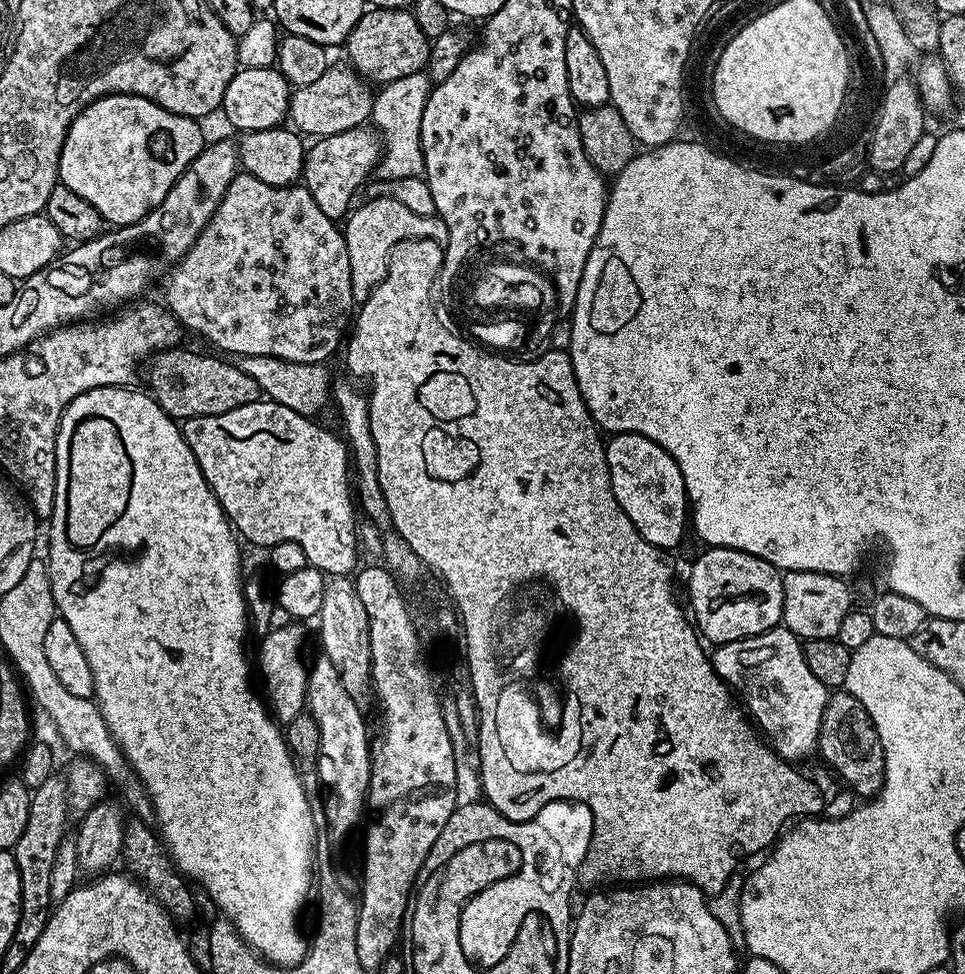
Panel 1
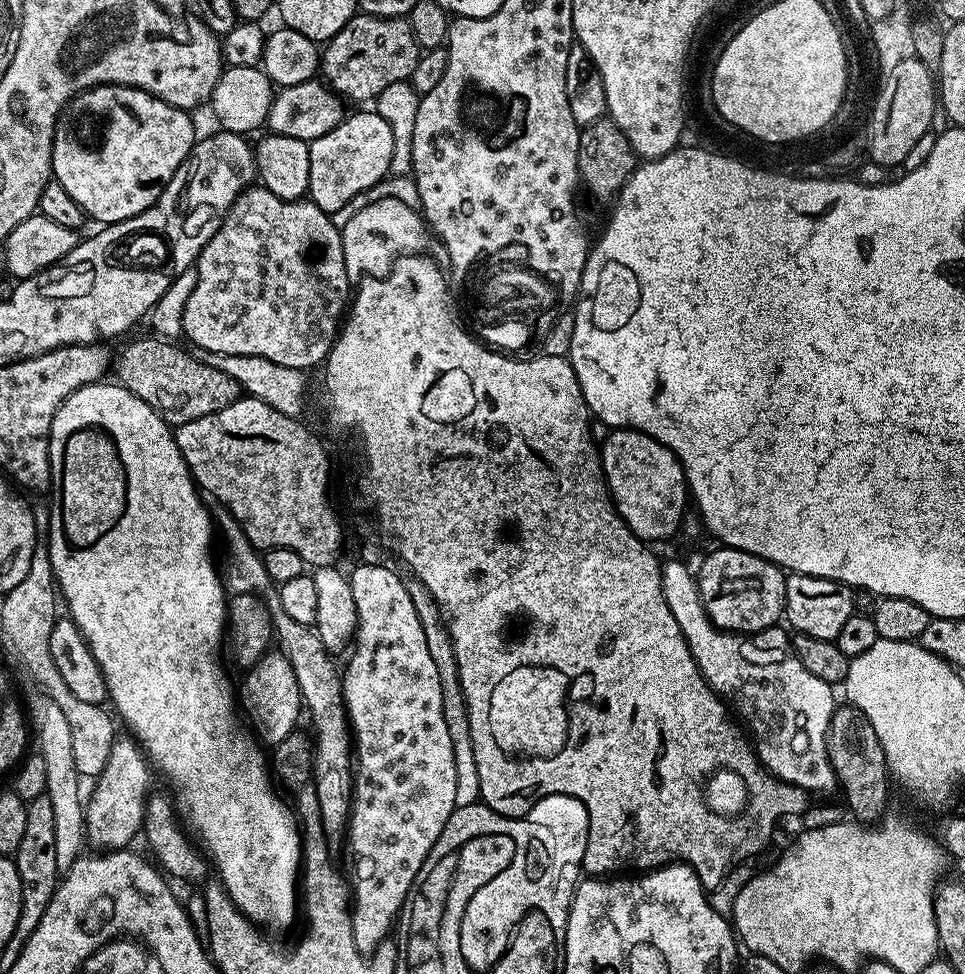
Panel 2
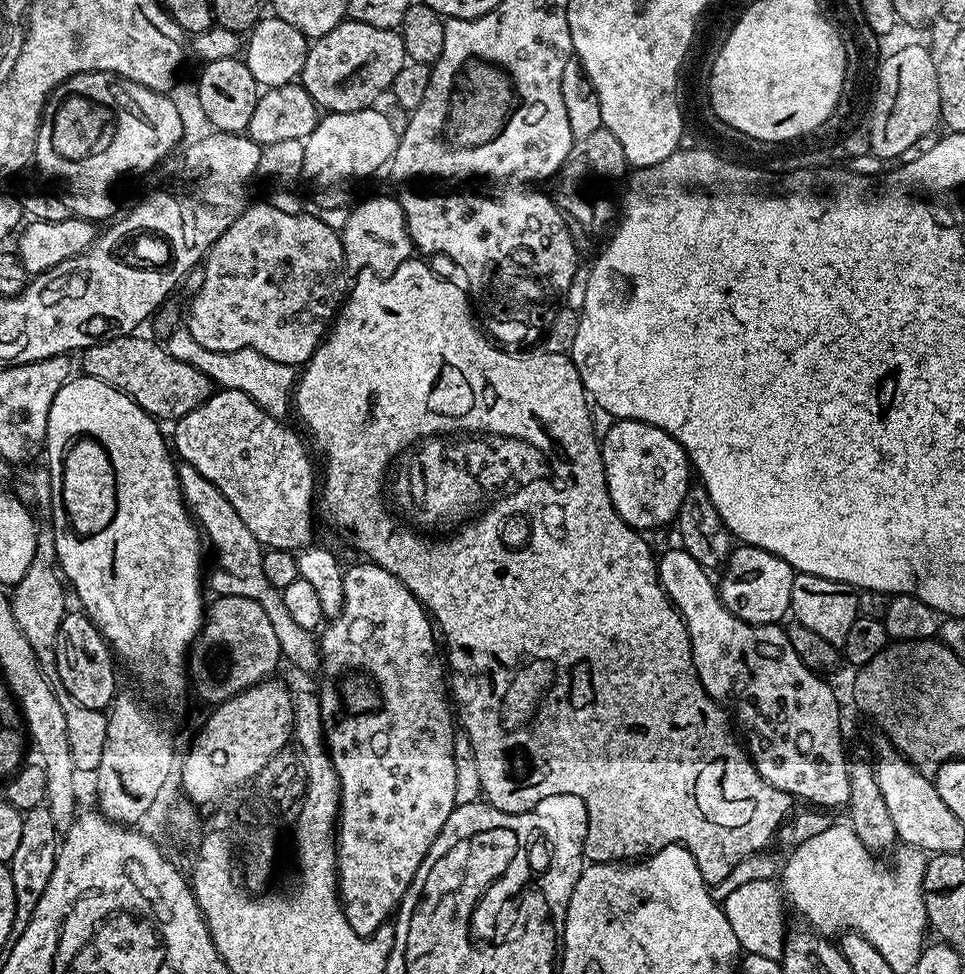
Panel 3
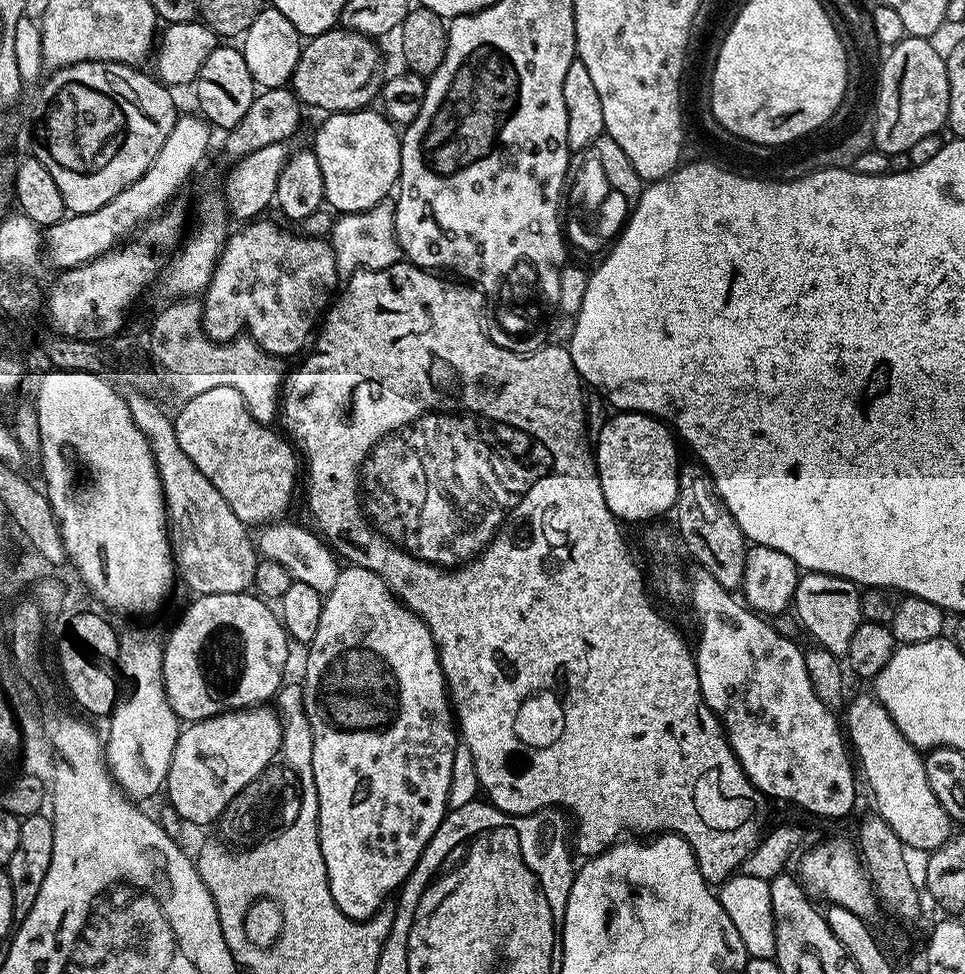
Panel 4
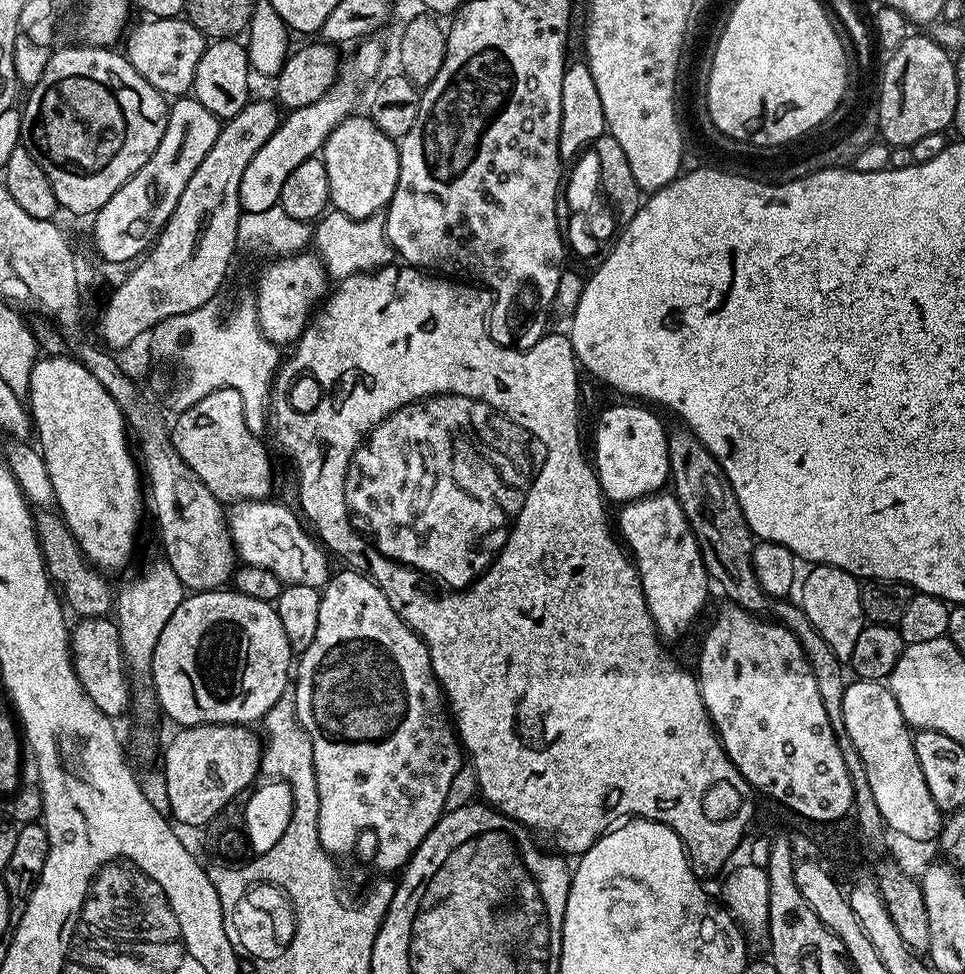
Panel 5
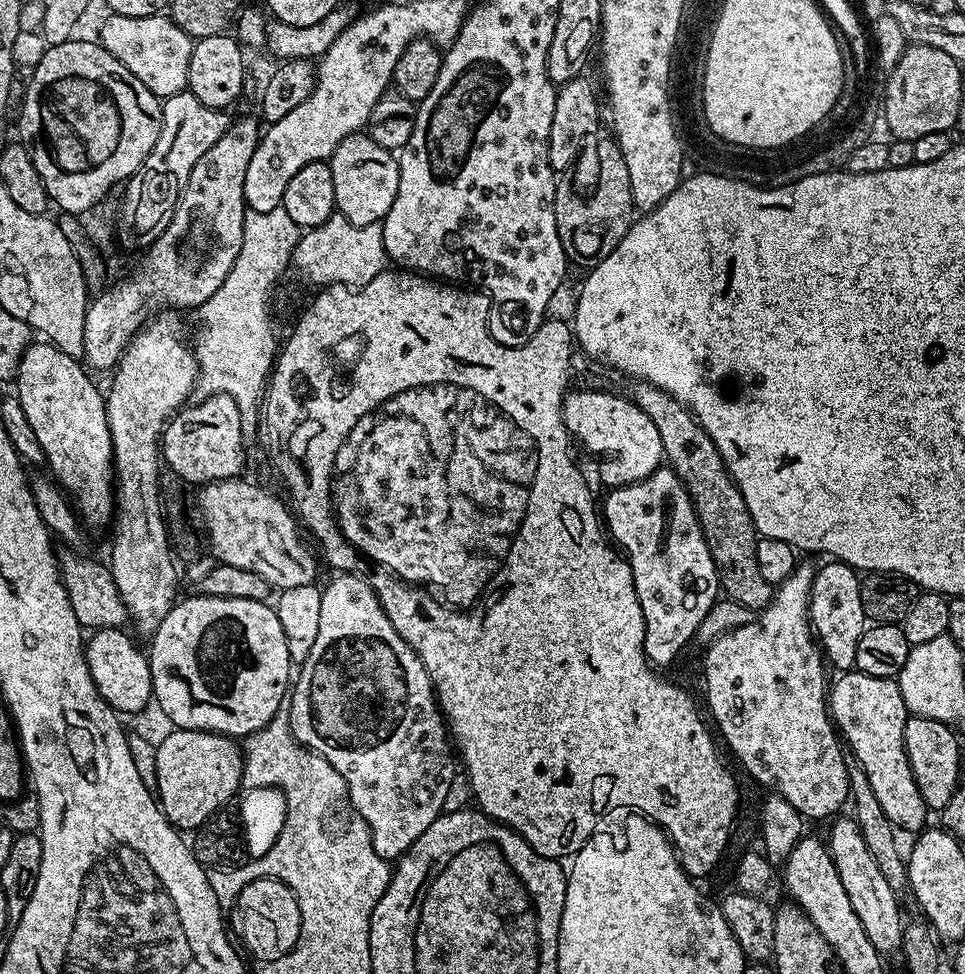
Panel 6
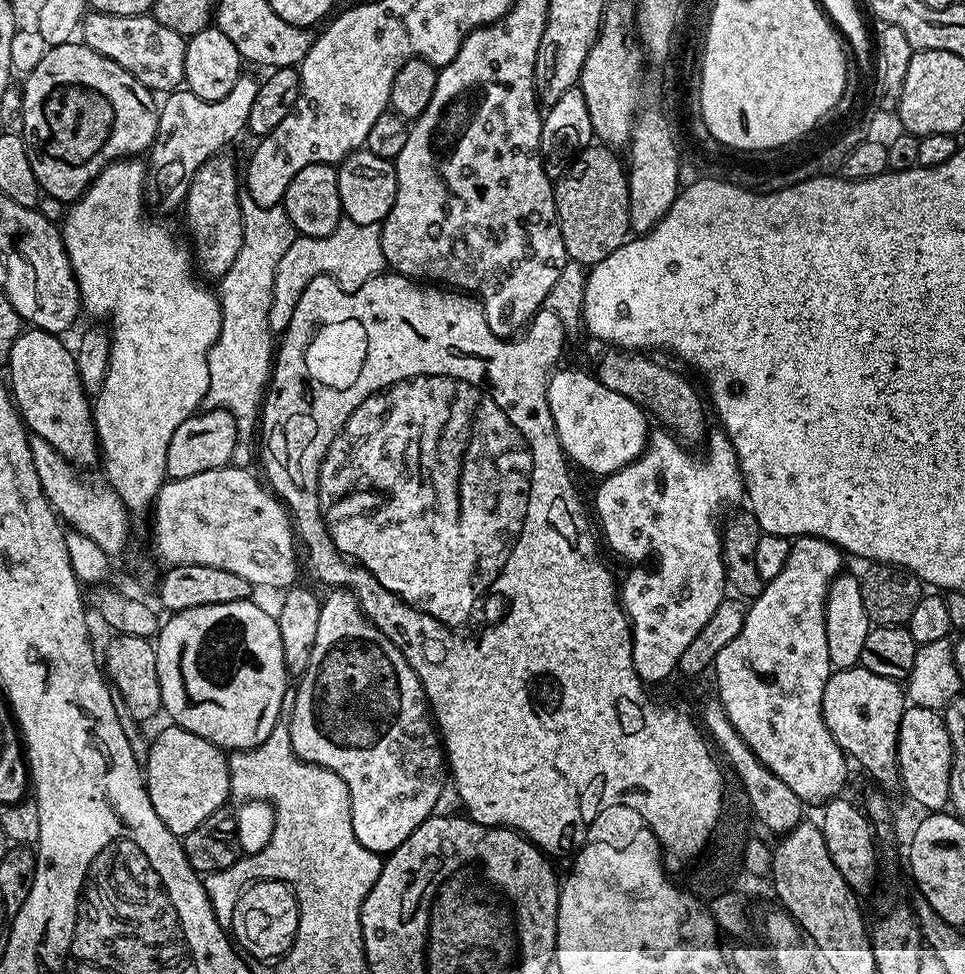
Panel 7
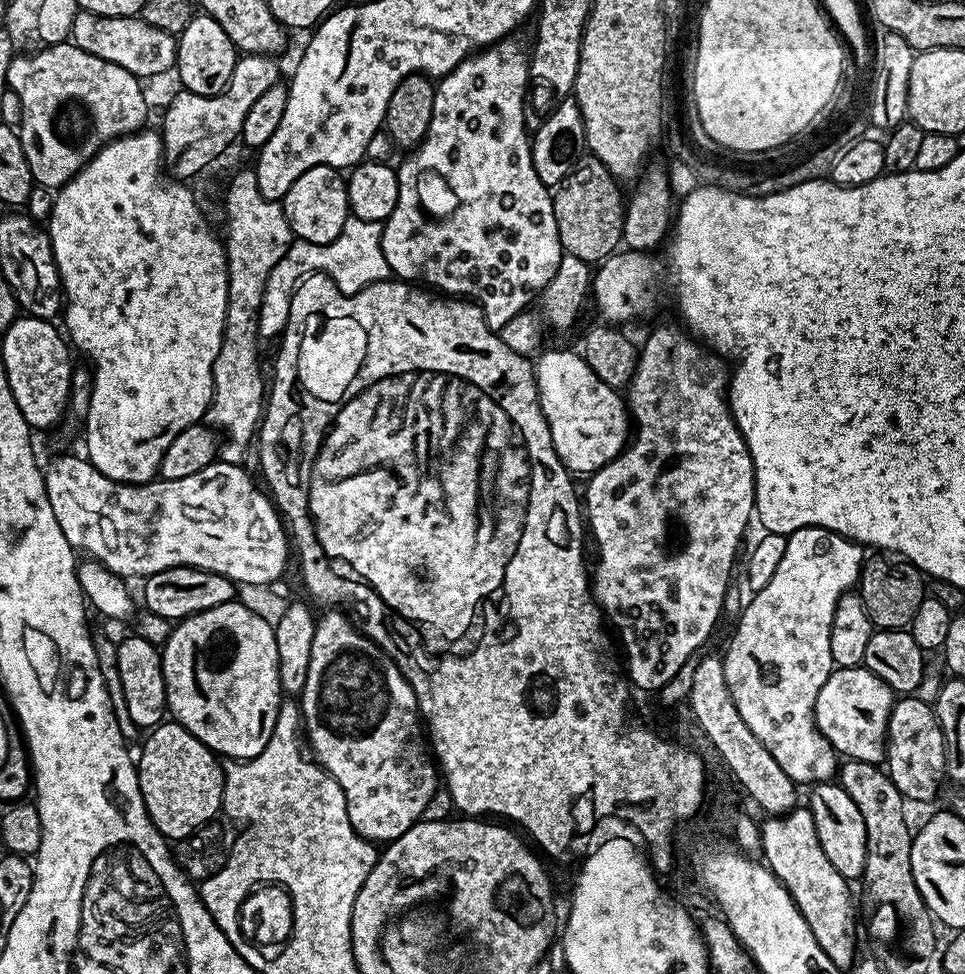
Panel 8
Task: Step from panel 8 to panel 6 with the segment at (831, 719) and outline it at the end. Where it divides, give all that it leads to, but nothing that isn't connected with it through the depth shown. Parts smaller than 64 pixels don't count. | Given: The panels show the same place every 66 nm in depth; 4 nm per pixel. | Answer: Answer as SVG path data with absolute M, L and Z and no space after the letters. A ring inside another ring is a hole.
M855 670L845 671L837 676L840 677L837 678L833 688L831 685L830 695L826 700L833 725L838 729L843 743L858 758L862 770L866 770L866 778L870 778L870 787L874 790L882 810L886 810L886 818L890 818L892 825L905 827L915 834L919 833L929 823L927 820L930 809L924 804L922 794L918 790L918 782L914 782L914 774L910 770L910 758L906 754L904 735L910 713L904 705L899 683L887 676L871 676Z

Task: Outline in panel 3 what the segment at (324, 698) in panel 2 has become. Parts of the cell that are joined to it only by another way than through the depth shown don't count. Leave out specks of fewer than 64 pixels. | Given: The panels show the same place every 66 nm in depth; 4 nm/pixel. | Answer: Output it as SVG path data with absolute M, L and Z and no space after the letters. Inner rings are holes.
M182 462L177 465L177 476L184 504L201 526L207 541L209 538L214 544L218 556L218 564L209 578L207 575L207 585L209 582L216 596L250 598L251 601L258 602L270 618L270 626L277 635L283 659L287 663L292 662L302 672L317 673L322 666L317 637L304 630L287 613L281 589L272 586L266 576L263 545L250 533L237 510L226 501L226 496L209 479L203 478L198 470Z

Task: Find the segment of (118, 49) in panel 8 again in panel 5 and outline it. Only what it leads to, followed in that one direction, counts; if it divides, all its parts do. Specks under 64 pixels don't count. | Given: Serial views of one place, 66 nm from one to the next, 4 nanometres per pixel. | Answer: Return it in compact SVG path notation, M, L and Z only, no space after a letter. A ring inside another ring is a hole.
M152 18L147 22L149 24L140 24L127 33L129 62L142 78L146 78L146 82L150 82L150 86L163 92L165 97L187 97L198 58L202 58L206 47L206 37L187 18Z

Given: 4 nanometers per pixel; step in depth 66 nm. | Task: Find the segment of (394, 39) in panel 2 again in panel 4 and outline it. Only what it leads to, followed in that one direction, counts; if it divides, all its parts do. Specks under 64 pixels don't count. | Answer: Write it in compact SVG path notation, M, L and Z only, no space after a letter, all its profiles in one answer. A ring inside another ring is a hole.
M335 28L311 37L300 49L298 64L289 80L290 89L298 101L305 107L312 106L328 114L334 112L356 112L369 107L371 101L379 95L380 52L371 37L351 32L348 29Z

